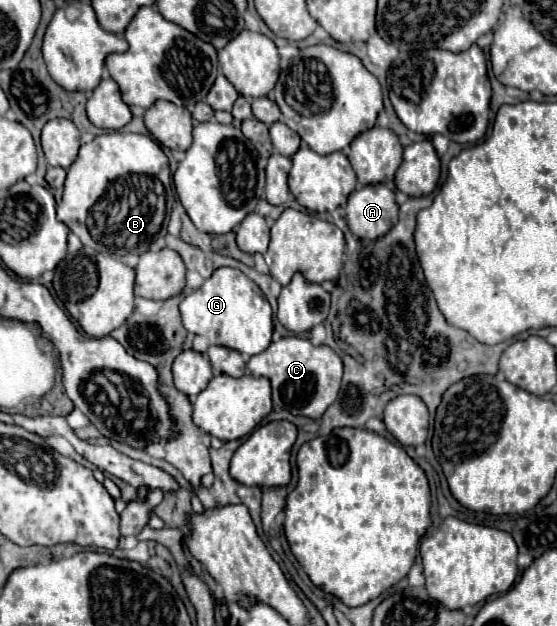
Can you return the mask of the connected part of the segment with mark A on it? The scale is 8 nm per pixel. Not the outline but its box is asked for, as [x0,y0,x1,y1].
[347,185,399,239]

